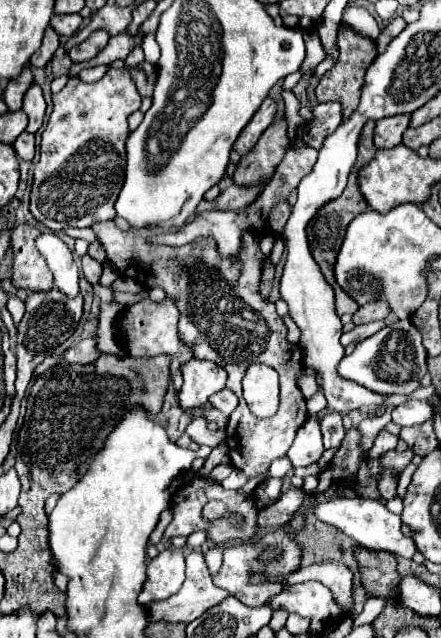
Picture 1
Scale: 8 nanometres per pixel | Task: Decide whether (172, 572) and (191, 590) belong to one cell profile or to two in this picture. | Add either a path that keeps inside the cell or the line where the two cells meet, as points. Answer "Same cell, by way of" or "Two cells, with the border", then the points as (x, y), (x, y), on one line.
Two cells, with the border (144, 605), (166, 600), (181, 589), (187, 573), (187, 552)

